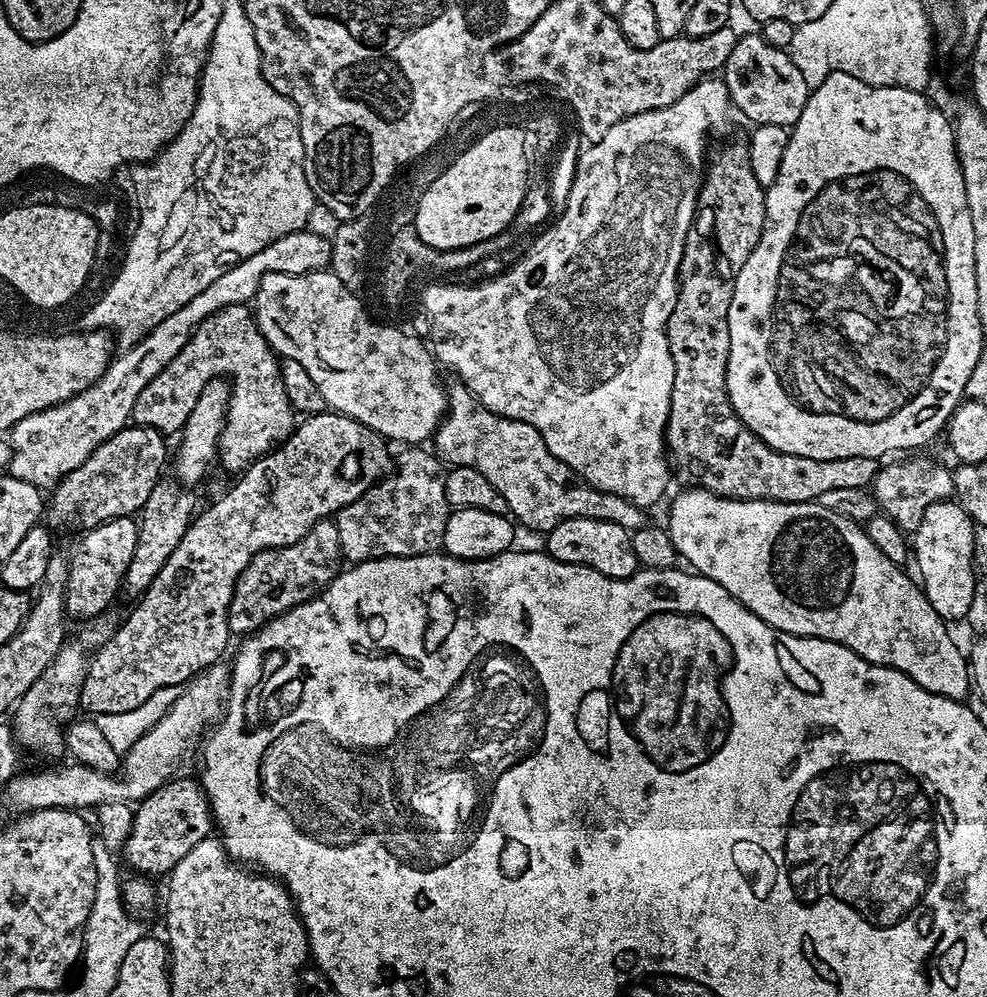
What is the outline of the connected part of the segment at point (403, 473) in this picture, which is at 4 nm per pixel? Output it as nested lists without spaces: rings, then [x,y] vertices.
[[[424,446],[405,447],[397,460],[395,457],[394,467],[387,475],[367,488],[354,502],[344,505],[335,513],[338,542],[345,561],[380,560],[383,556],[425,556],[427,552],[441,551],[450,511],[444,489],[446,468],[439,456],[429,449],[428,453],[426,449]]]

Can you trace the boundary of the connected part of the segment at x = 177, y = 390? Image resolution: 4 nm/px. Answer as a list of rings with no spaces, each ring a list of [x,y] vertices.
[[[248,304],[226,306],[202,321],[192,331],[192,336],[182,346],[179,354],[150,381],[142,394],[138,394],[132,420],[141,428],[157,428],[162,434],[179,433],[194,410],[194,402],[198,402],[198,394],[202,394],[202,386],[206,386],[206,382],[211,380],[226,378],[230,385],[228,414],[224,418],[224,428],[220,431],[218,460],[219,463],[224,463],[226,471],[239,474],[260,457],[268,455],[273,448],[283,444],[298,423],[298,413],[289,402],[284,389],[280,366],[278,354],[268,345],[268,339],[260,333],[253,309]]]

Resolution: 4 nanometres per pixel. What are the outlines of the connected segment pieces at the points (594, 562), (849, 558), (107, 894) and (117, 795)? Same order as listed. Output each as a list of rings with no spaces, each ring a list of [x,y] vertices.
[[[575,516],[569,520],[561,520],[558,526],[554,526],[552,531],[547,533],[546,540],[548,540],[546,545],[548,555],[553,556],[558,562],[584,564],[588,568],[598,570],[603,576],[609,576],[612,580],[625,580],[635,576],[638,571],[632,532],[614,522]]]
[[[692,486],[689,492],[680,492],[672,500],[672,509],[668,512],[666,527],[670,538],[674,542],[679,559],[684,560],[691,571],[710,578],[722,586],[738,601],[742,606],[746,606],[758,618],[783,632],[789,632],[795,636],[817,636],[823,640],[833,640],[850,650],[854,654],[861,656],[866,662],[871,664],[881,664],[887,668],[893,668],[899,672],[905,672],[909,678],[918,686],[922,686],[927,692],[932,692],[935,696],[945,696],[951,700],[963,701],[964,695],[970,692],[970,673],[968,671],[968,661],[965,653],[960,653],[960,648],[956,645],[954,637],[948,633],[949,625],[930,606],[930,602],[924,597],[921,585],[915,579],[904,573],[905,569],[899,564],[890,562],[886,558],[883,547],[874,544],[865,534],[865,529],[852,520],[842,518],[842,514],[834,514],[834,510],[826,510],[818,502],[811,504],[799,504],[798,502],[782,502],[781,500],[734,500],[730,496],[717,496],[716,493],[708,491],[706,488]]]
[[[96,846],[92,853],[96,872],[95,902],[84,925],[84,951],[80,959],[80,972],[85,976],[112,976],[116,981],[123,958],[130,946],[145,935],[146,928],[126,912],[127,905],[112,852],[106,847]]]
[[[207,676],[189,683],[186,694],[181,694],[177,698],[172,709],[142,738],[138,738],[138,742],[129,752],[123,753],[124,781],[121,784],[112,780],[116,778],[111,775],[95,772],[93,768],[88,768],[84,764],[72,762],[69,763],[69,768],[60,768],[57,772],[32,772],[29,776],[13,775],[10,781],[13,806],[21,808],[19,811],[27,814],[43,808],[77,810],[82,807],[96,808],[97,805],[112,803],[115,800],[125,802],[145,800],[151,792],[168,783],[173,775],[172,767],[179,762],[180,751],[183,750],[188,736],[194,735],[203,726],[204,719],[211,714],[215,704],[217,707],[218,697],[222,692],[222,680],[216,676]]]

